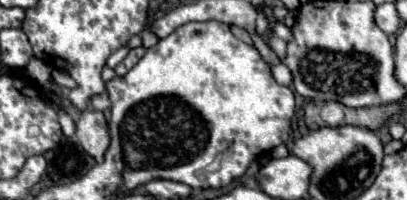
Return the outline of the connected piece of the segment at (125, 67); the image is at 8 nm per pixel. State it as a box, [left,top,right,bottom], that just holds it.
[114,46,146,76]

